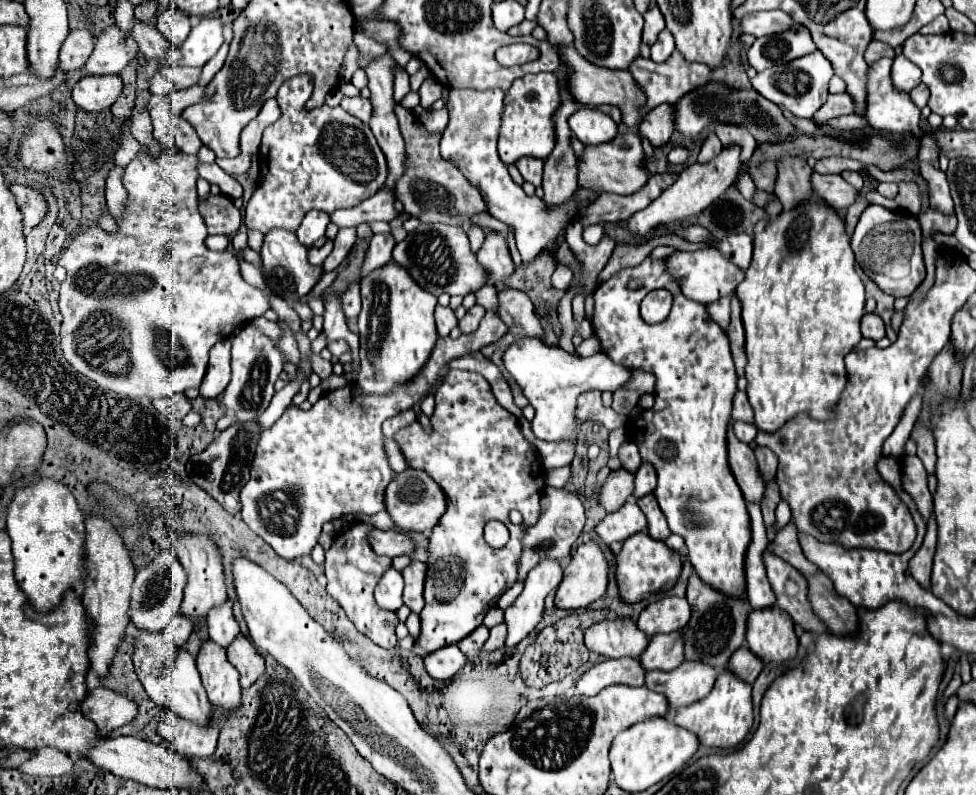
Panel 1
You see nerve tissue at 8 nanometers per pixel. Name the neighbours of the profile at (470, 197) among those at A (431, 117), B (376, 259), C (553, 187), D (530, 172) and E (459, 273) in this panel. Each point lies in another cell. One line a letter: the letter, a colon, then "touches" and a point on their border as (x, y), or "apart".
A: touches (423, 124)
B: apart
C: apart
D: apart
E: touches (446, 223)

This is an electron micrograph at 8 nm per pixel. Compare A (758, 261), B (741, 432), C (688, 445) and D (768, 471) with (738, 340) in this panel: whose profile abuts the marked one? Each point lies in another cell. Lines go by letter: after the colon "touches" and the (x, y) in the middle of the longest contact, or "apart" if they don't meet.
A: touches (744, 331)
B: apart
C: touches (731, 354)
D: apart

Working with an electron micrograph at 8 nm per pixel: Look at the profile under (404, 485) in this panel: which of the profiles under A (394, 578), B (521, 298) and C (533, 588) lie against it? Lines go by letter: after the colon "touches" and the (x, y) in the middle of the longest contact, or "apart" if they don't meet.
A: apart
B: apart
C: apart

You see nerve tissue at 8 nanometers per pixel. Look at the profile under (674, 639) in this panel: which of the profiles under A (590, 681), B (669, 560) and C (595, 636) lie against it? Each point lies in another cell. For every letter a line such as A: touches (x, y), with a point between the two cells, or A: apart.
A: touches (642, 664)
B: apart
C: touches (645, 649)

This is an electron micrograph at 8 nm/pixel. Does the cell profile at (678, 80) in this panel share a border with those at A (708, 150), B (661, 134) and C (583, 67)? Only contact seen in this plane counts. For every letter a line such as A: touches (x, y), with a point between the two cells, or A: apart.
A: apart
B: touches (660, 104)
C: touches (640, 87)

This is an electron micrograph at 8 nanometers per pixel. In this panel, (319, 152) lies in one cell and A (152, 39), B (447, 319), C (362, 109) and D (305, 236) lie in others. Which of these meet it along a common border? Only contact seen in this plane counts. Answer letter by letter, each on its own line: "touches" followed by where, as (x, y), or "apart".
A: apart
B: apart
C: touches (353, 115)
D: touches (307, 213)

